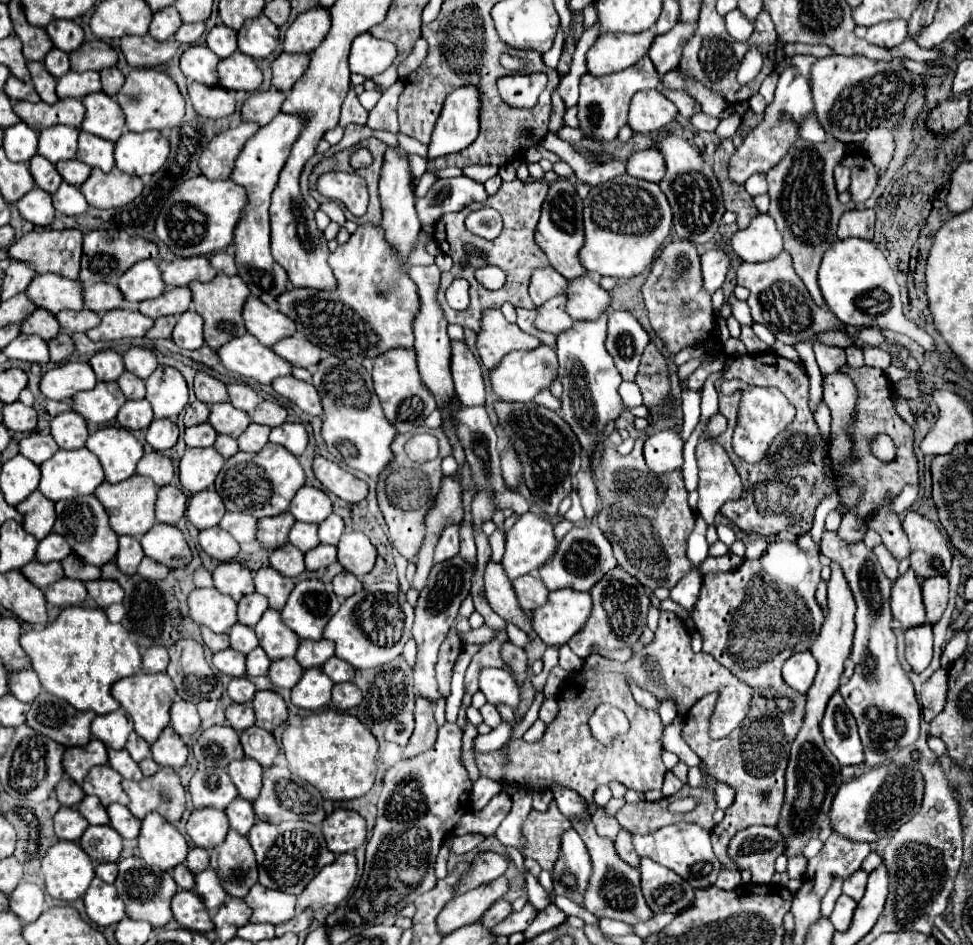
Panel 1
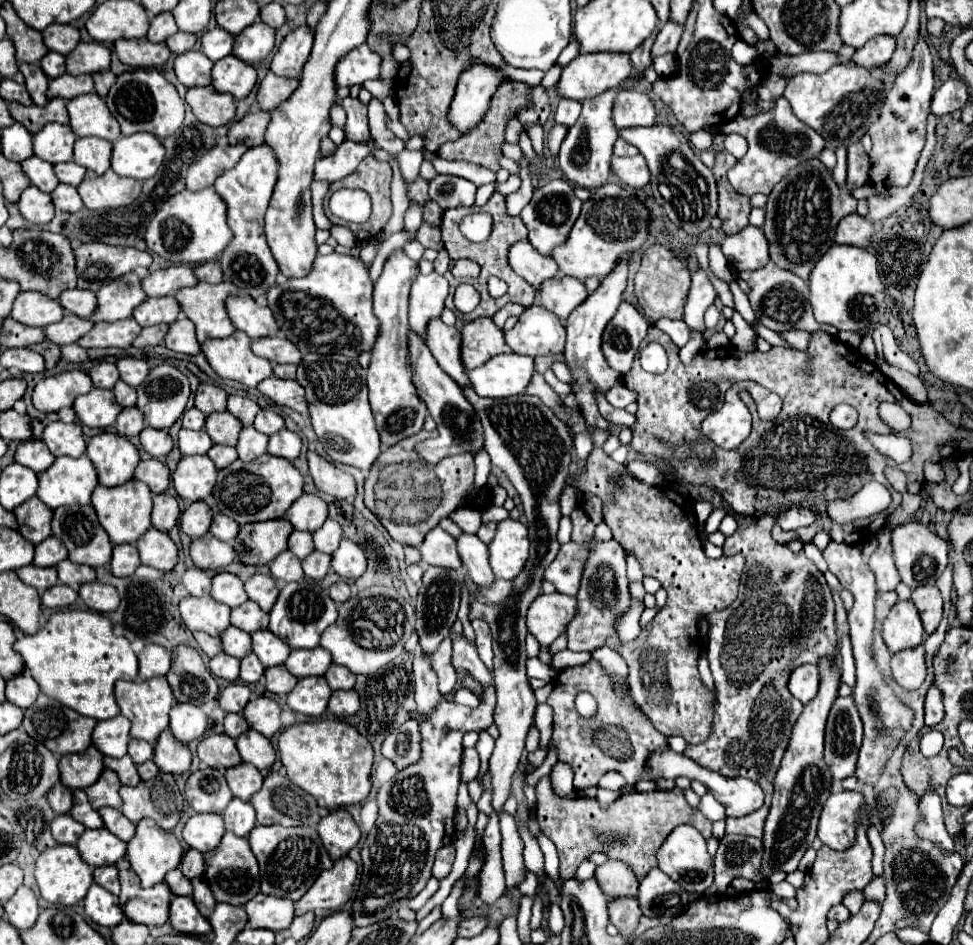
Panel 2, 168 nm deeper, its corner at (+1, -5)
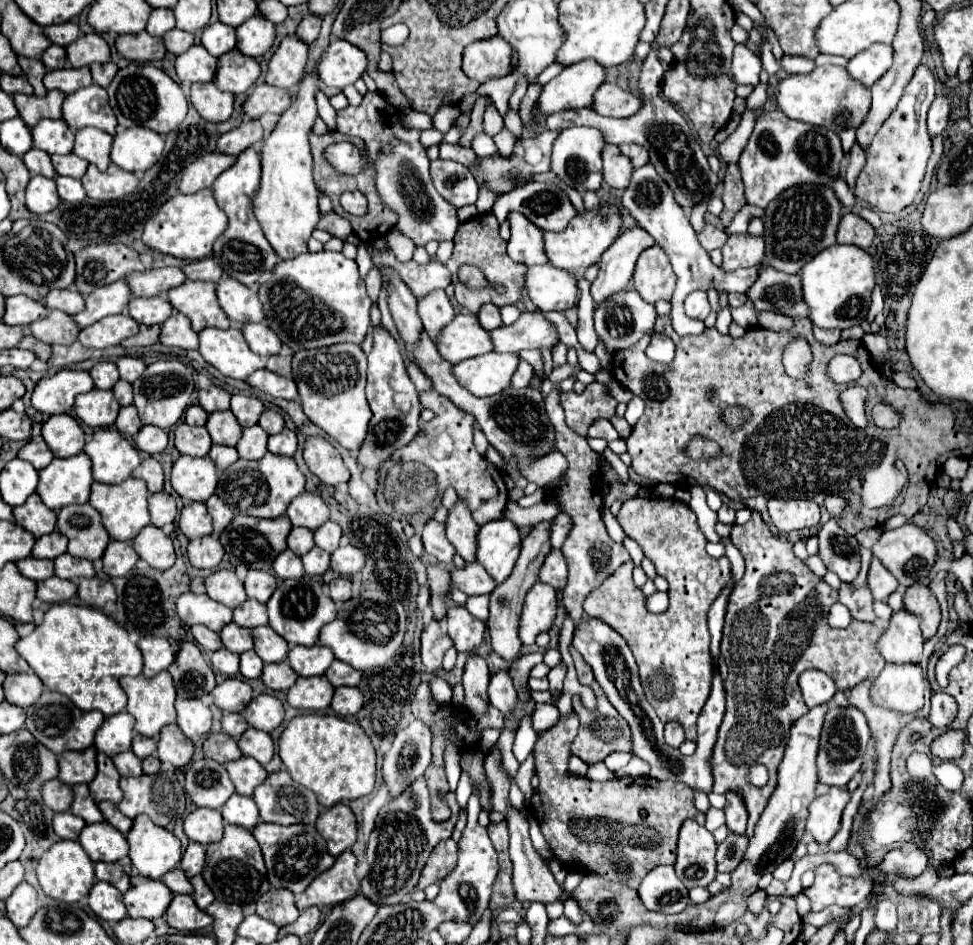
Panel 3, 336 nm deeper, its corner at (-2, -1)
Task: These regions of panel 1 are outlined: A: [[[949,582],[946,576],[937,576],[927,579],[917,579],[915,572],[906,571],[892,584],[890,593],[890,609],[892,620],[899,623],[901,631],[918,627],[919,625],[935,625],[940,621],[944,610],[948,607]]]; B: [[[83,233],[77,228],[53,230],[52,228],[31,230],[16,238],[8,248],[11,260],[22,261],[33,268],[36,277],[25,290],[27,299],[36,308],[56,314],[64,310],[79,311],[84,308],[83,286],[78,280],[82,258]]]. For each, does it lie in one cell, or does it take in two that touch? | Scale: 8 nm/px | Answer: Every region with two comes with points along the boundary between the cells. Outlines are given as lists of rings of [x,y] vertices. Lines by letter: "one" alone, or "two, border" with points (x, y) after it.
A: two, border (921, 581), (920, 593), (926, 623)
B: two, border (36, 276), (53, 272), (68, 279), (77, 280)

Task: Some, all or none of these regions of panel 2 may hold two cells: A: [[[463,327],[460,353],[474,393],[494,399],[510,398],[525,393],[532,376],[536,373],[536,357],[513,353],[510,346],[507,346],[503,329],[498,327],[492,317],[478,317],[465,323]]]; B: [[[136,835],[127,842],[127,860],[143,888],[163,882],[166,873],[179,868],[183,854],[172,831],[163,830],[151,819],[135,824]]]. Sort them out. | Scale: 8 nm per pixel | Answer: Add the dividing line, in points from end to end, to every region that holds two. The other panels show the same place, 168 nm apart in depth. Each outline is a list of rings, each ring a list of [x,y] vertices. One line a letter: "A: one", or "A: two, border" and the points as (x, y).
A: two, border (511, 352), (494, 355), (478, 367), (467, 370)
B: one

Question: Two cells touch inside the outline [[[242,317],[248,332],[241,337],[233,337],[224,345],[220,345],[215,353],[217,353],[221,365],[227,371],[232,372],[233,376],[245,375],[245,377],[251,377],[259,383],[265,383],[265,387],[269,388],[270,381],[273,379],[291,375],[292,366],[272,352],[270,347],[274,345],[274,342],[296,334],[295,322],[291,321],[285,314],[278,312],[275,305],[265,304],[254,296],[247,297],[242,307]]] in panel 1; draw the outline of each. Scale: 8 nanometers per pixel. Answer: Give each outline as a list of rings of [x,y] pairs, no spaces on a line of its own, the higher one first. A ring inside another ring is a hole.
[[[247,297],[242,307],[242,317],[248,333],[266,347],[274,342],[296,334],[296,325],[285,314],[281,314],[275,305],[265,304],[257,297]]]
[[[248,332],[220,345],[215,353],[221,365],[233,376],[251,377],[265,383],[266,388],[269,388],[273,379],[291,375],[292,366]]]

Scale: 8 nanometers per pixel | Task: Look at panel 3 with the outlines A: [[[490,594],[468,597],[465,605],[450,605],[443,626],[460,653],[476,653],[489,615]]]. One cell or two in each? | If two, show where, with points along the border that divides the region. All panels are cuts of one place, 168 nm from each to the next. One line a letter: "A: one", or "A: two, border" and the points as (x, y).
A: two, border (465, 605), (465, 608), (470, 613), (479, 617), (484, 622)

